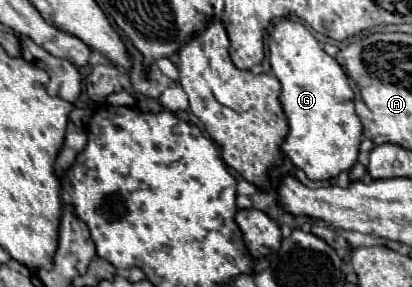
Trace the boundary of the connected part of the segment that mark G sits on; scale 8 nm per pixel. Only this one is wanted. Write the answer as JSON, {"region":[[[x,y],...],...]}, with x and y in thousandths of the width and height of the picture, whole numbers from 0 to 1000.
{"region":[[[684,66],[663,94],[653,122],[653,192],[658,192],[653,199],[658,240],[682,282],[682,317],[687,317],[682,359],[701,422],[701,470],[682,505],[687,533],[711,561],[716,582],[735,589],[750,624],[794,631],[818,617],[828,596],[847,596],[867,568],[881,443],[862,394],[862,359],[857,359],[862,324],[847,296],[837,247],[823,233],[823,220],[813,220],[808,199],[799,199],[784,178],[784,164],[745,94],[706,66]]]}

